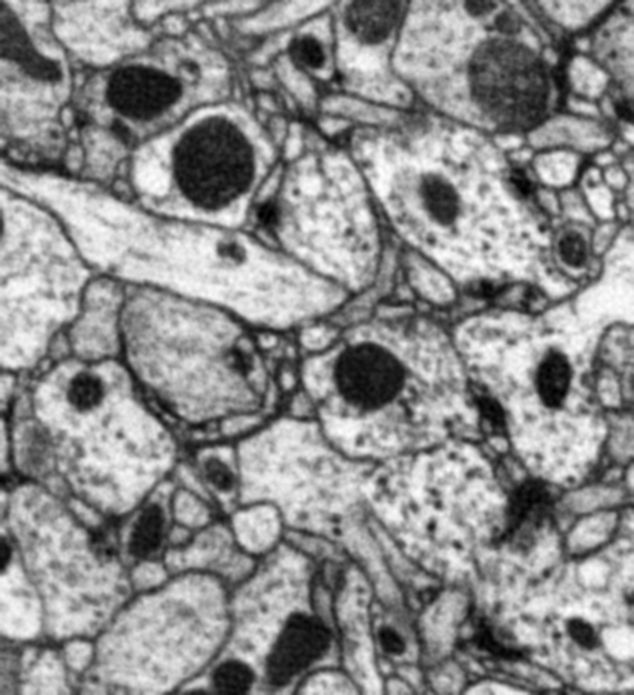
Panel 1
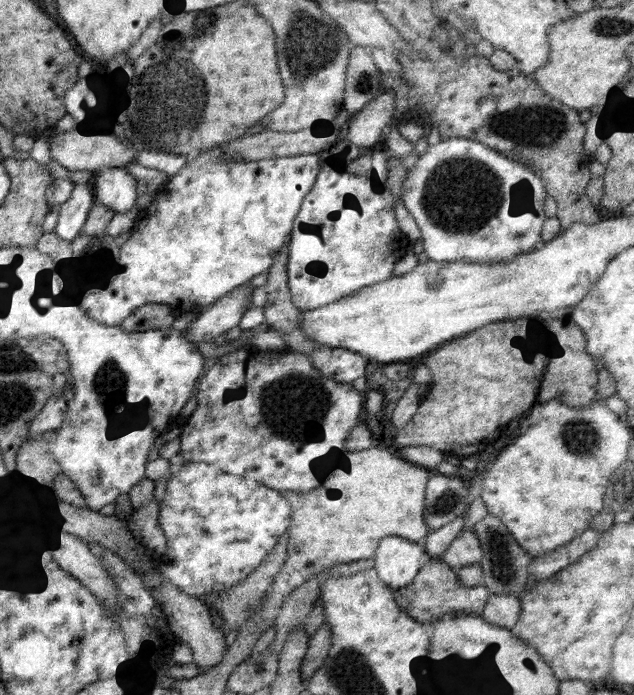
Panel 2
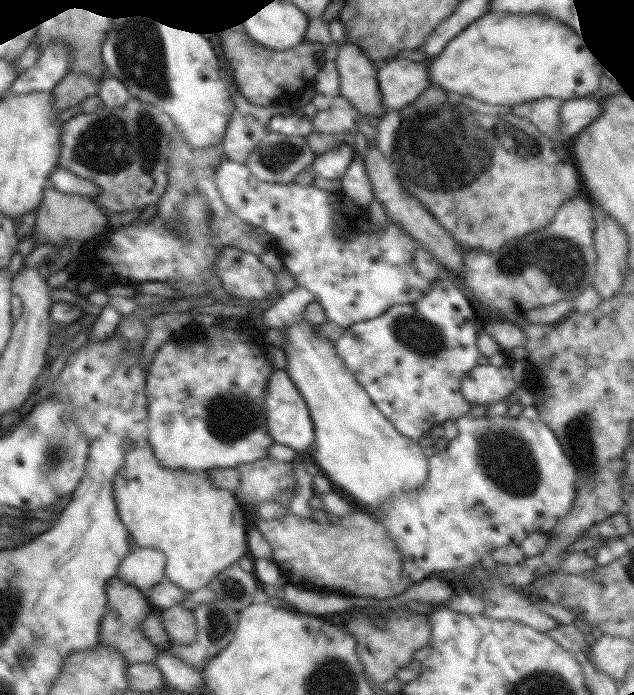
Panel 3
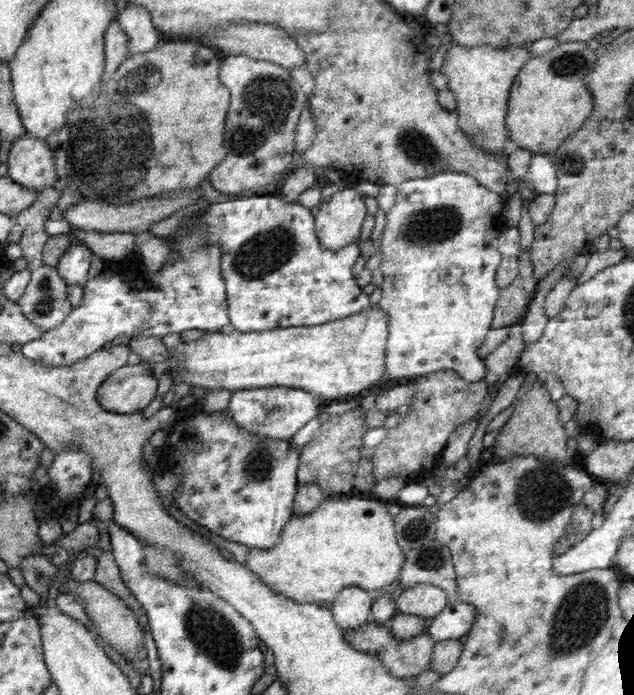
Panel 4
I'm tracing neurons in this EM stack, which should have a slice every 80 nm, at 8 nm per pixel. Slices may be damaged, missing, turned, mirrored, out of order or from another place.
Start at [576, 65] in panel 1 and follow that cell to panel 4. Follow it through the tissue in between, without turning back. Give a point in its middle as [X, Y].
[31, 164]

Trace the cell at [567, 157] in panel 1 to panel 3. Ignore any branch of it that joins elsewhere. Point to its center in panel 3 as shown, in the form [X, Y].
[332, 163]

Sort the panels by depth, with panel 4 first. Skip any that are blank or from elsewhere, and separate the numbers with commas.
4, 3, 2, 1

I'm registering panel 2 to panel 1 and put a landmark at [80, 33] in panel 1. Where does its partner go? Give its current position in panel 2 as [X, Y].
[596, 72]

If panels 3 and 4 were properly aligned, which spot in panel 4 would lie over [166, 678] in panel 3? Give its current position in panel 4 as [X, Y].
[461, 632]

